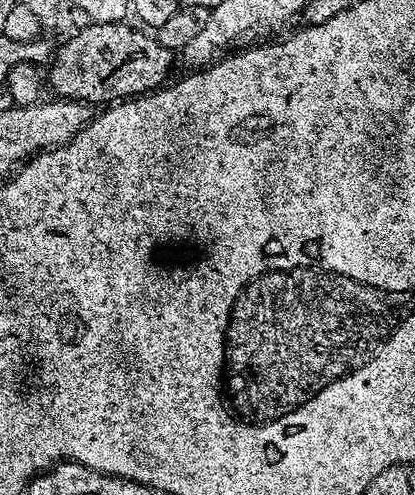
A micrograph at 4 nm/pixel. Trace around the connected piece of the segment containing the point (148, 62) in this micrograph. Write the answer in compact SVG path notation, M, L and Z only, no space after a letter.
M124 21L85 25L89 26L71 35L58 50L56 47L48 63L47 86L57 93L54 95L58 99L86 104L116 104L156 92L170 81L169 69L173 66L175 54L158 45L156 37L140 29L132 30L125 26Z

